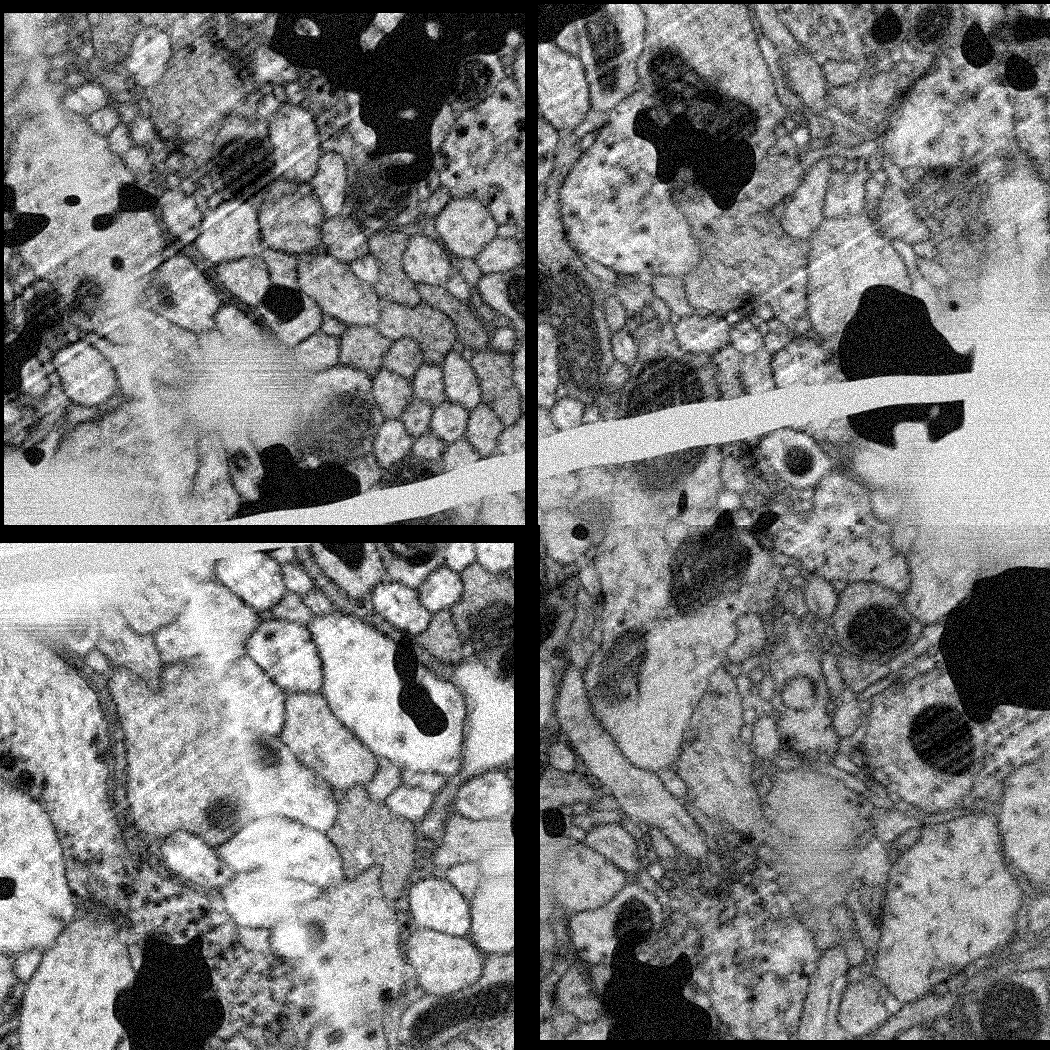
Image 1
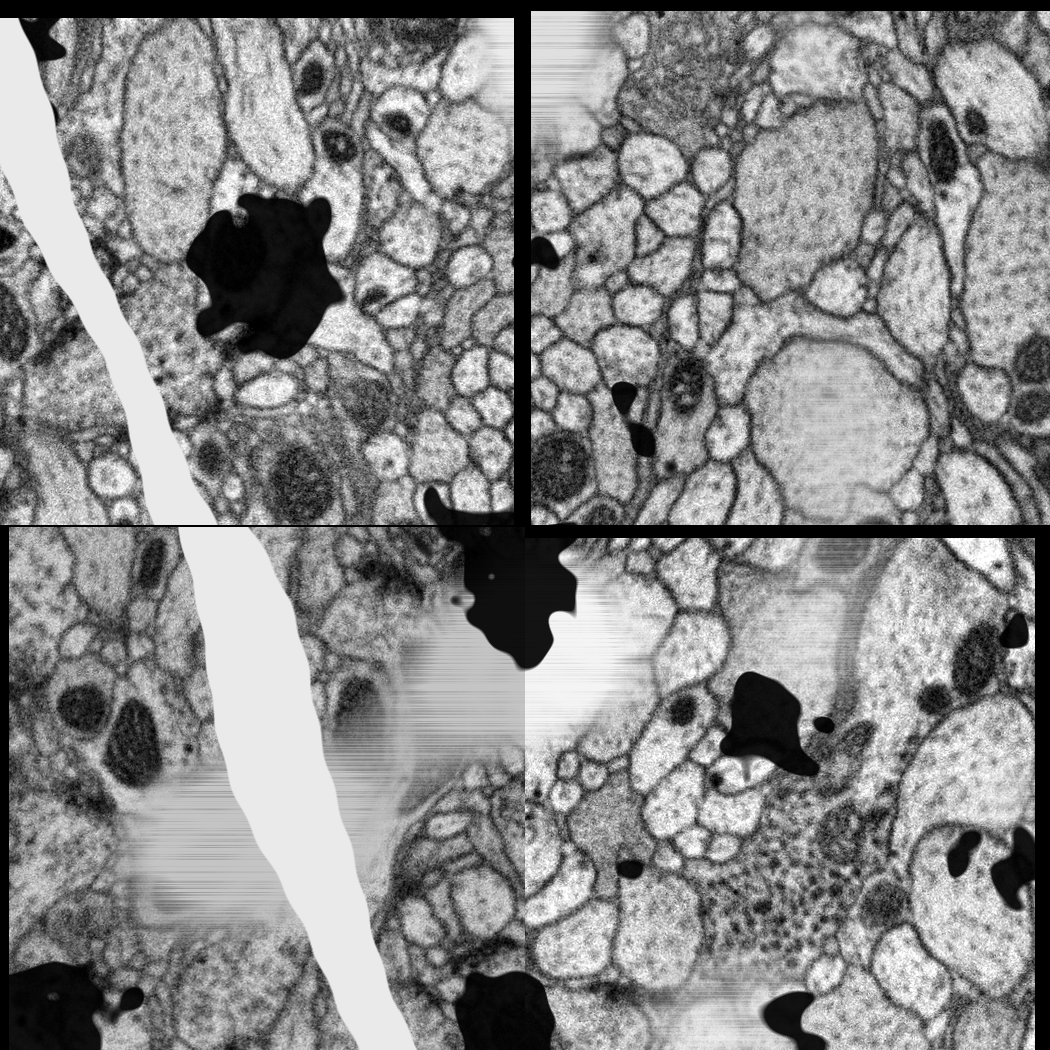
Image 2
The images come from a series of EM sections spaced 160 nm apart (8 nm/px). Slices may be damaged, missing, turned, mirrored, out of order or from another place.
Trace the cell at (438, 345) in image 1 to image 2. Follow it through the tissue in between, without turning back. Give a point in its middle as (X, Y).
(547, 296)

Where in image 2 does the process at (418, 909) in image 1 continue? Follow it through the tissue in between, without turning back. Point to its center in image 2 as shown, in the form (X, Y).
(571, 887)

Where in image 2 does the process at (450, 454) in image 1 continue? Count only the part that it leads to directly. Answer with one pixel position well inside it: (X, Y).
(490, 451)

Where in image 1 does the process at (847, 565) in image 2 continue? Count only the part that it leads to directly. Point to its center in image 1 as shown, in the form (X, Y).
(125, 648)

